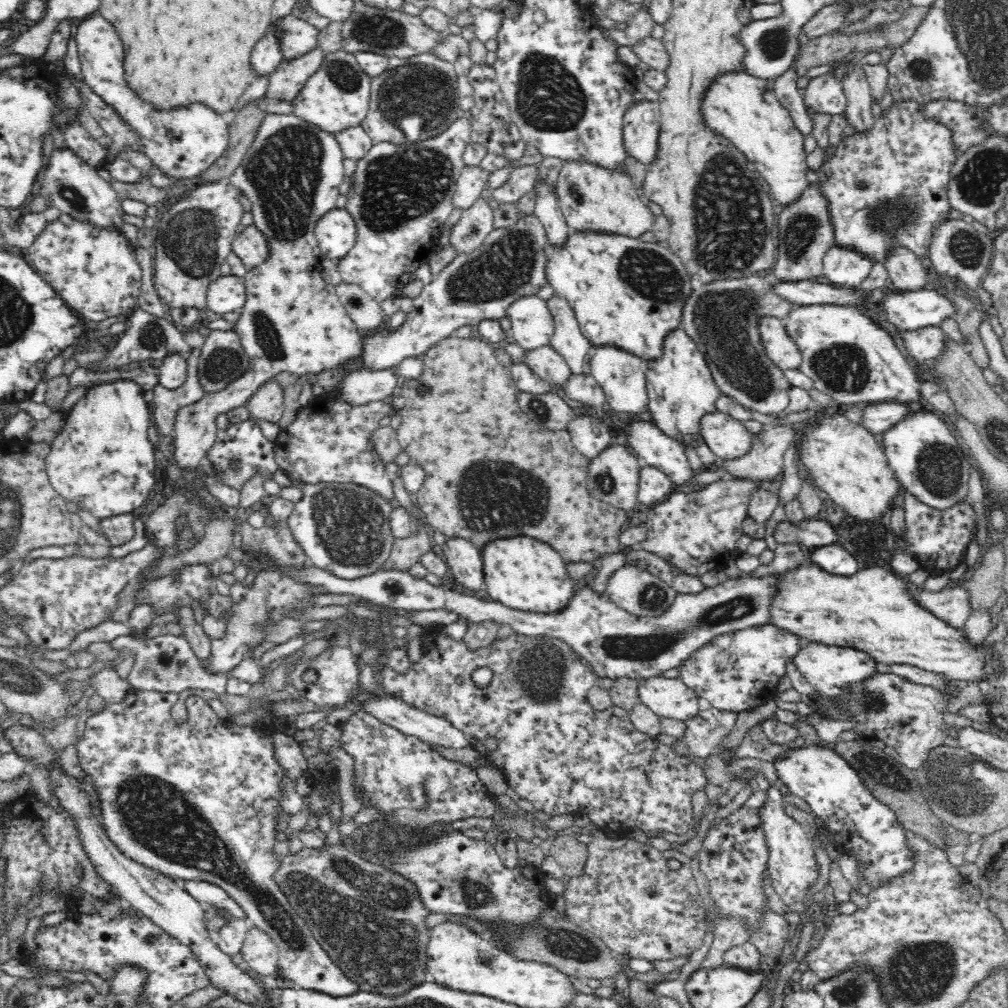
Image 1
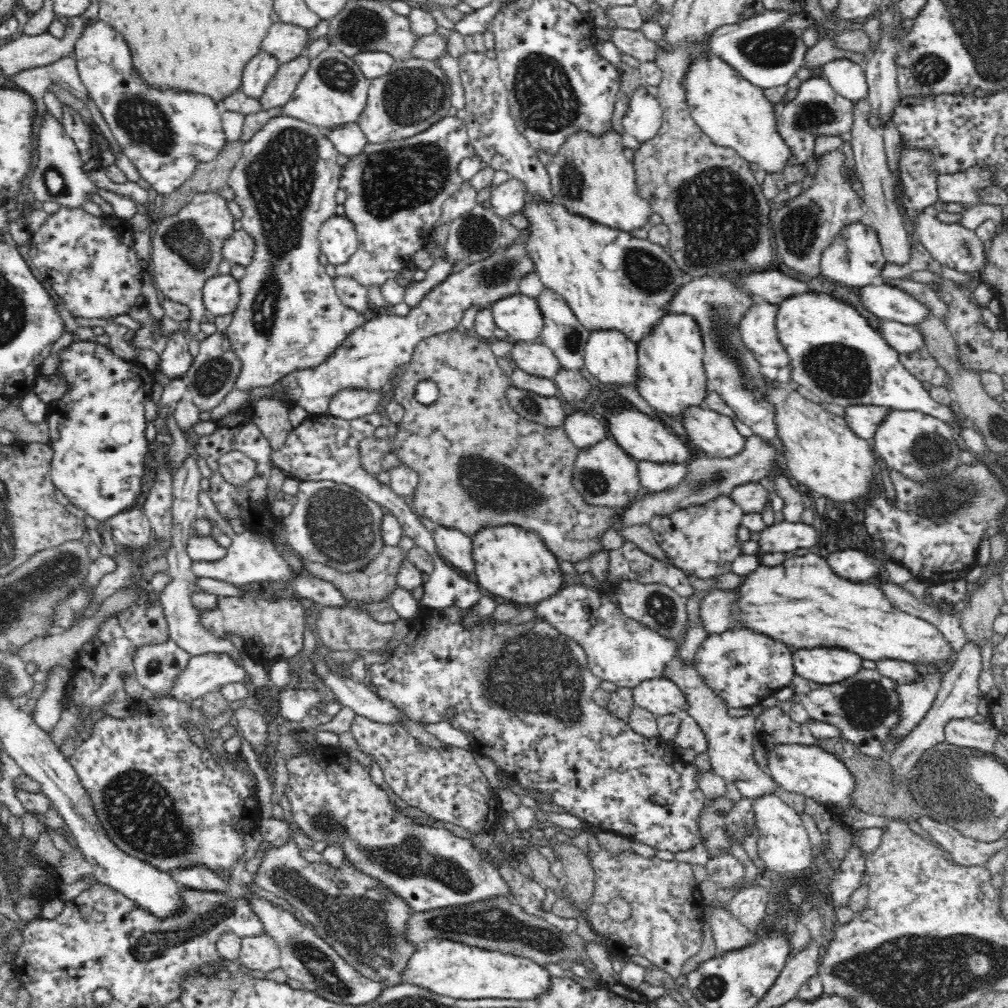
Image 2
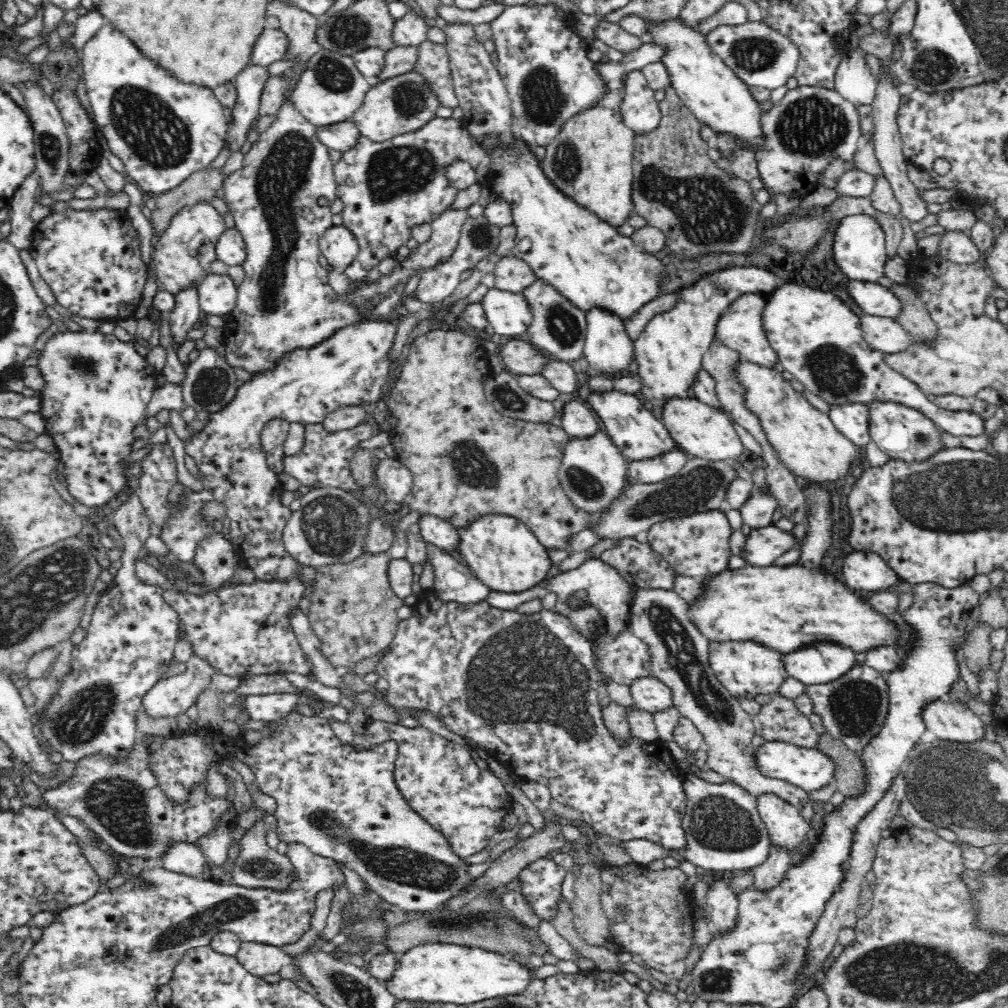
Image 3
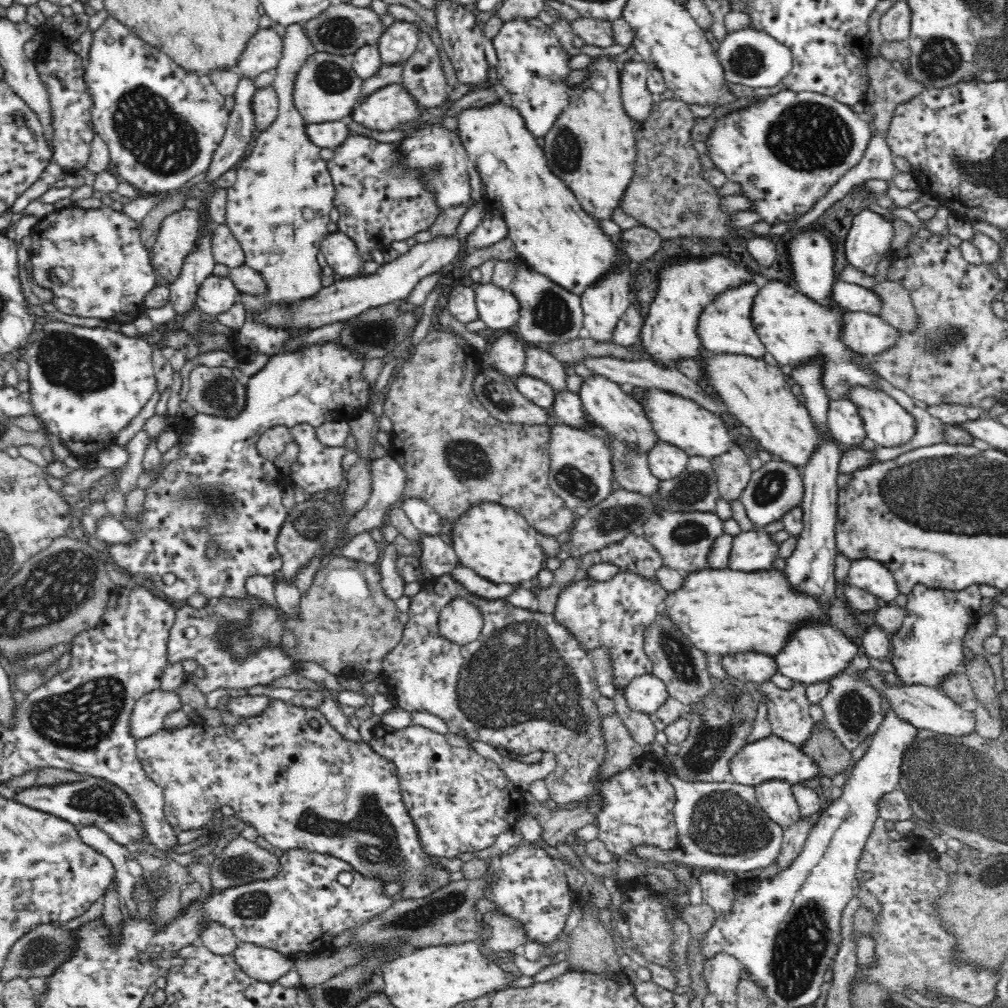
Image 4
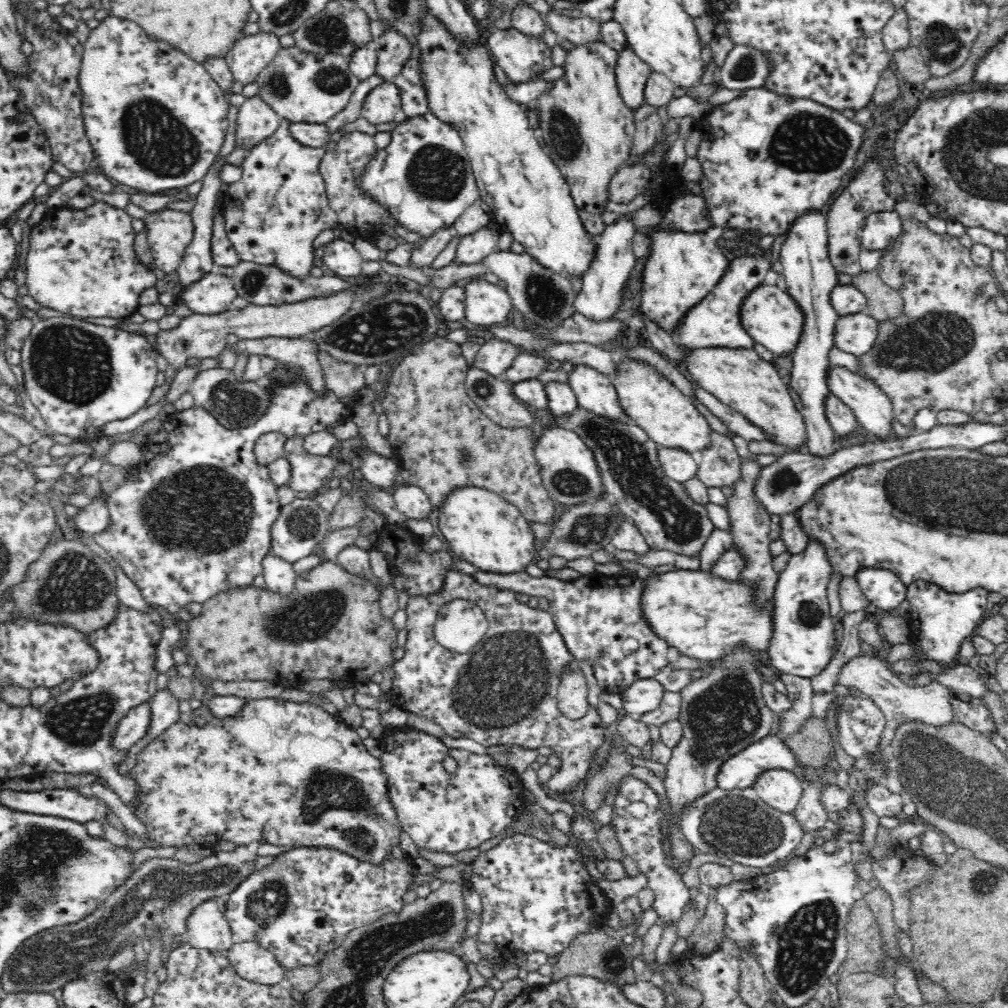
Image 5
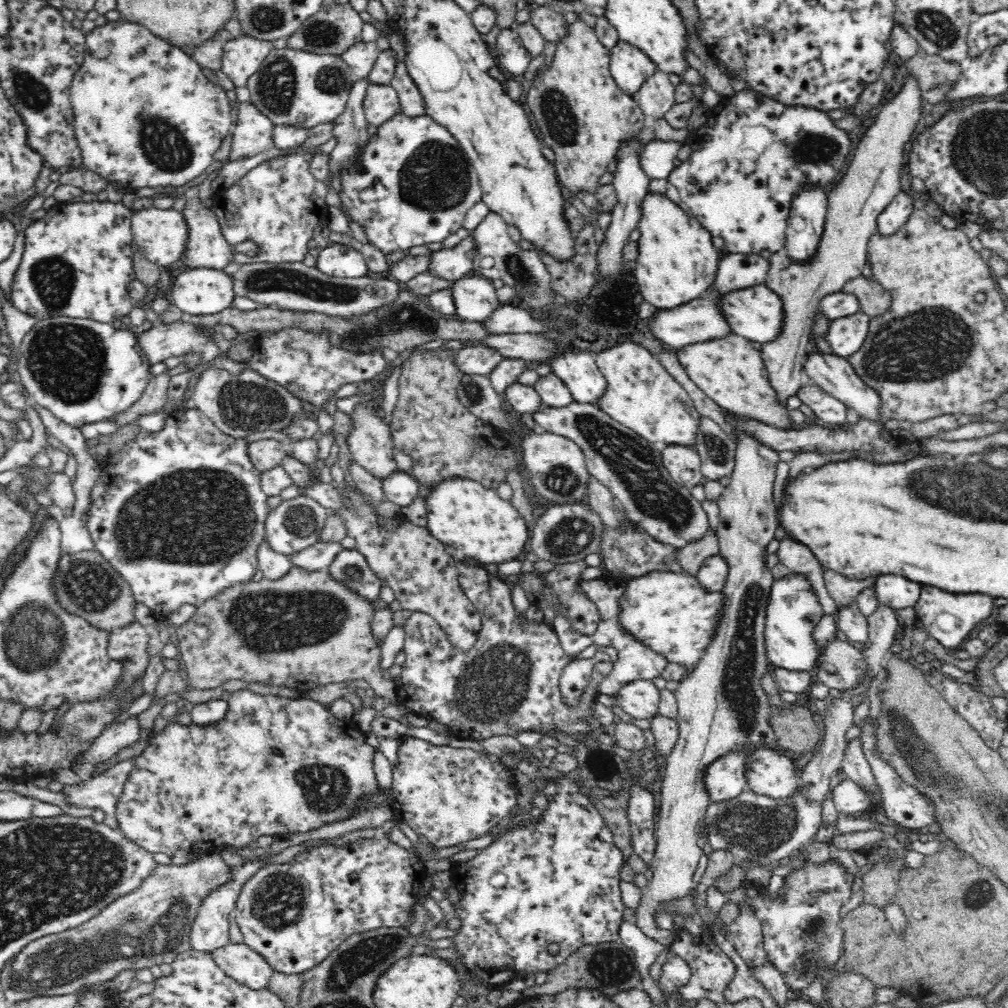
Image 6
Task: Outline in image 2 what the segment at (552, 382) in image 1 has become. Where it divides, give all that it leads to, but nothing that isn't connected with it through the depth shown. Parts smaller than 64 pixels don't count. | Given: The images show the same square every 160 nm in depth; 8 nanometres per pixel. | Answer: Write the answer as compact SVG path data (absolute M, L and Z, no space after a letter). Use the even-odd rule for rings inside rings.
M515 342L507 356L514 366L520 367L528 374L553 380L562 368L558 357L544 343Z

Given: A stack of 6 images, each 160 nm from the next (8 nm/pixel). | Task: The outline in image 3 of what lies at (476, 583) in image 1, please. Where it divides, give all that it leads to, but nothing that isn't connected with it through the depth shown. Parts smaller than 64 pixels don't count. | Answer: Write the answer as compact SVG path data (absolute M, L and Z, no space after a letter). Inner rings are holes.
M421 516L417 522L420 536L445 552L456 552L462 539L452 523L436 516Z

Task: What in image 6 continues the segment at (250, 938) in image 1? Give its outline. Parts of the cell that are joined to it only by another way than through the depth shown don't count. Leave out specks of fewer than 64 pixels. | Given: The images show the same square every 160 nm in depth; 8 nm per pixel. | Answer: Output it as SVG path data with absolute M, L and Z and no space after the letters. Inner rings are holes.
M230 942L213 950L212 954L230 977L256 990L268 987L275 973L266 957L244 943Z

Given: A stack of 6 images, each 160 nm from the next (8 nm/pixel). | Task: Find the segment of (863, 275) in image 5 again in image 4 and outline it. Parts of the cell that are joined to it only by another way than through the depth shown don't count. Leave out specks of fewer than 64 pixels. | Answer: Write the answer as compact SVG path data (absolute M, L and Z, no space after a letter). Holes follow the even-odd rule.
M879 279L872 286L883 303L880 316L901 332L914 332L918 328L918 313L912 296L905 286L896 281Z

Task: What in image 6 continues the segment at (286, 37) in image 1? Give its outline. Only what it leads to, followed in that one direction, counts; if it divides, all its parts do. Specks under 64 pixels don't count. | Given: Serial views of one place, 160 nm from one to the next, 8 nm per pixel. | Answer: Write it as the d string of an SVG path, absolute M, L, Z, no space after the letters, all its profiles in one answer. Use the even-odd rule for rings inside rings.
M246 34L224 42L222 71L236 87L247 86L248 79L258 72L272 49L272 41L260 40Z

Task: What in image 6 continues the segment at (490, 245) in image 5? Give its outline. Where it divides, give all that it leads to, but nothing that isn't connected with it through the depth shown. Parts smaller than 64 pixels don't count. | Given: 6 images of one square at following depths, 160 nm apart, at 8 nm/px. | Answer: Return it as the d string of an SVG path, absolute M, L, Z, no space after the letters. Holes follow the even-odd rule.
M472 234L466 236L460 244L450 248L443 248L432 254L430 271L448 280L460 280L469 274L473 274L473 262L478 250L477 241Z

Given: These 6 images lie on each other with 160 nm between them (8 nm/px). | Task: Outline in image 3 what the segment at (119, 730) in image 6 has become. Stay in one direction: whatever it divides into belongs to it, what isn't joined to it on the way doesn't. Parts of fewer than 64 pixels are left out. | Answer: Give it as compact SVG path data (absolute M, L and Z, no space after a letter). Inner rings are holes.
M193 655L188 662L185 663L186 670L184 674L176 674L175 676L160 679L159 682L145 694L141 705L144 707L148 716L153 719L166 717L176 717L182 713L188 713L197 702L198 696L210 688L214 689L212 678L219 674L219 670L214 664L202 656Z

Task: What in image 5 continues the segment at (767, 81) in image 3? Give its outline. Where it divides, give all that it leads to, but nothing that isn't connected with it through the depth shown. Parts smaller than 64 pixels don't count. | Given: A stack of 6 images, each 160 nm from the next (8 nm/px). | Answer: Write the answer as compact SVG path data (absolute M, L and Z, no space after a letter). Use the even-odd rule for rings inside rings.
M734 44L721 67L721 84L730 90L762 88L774 68L768 53L750 44Z

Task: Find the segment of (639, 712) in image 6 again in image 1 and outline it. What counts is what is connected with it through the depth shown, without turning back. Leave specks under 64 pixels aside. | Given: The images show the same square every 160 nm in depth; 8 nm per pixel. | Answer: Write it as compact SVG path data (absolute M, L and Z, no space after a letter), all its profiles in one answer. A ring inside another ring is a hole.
M662 676L640 679L637 689L641 704L648 706L658 717L686 722L698 717L701 712L698 704L699 696L680 679L668 679Z

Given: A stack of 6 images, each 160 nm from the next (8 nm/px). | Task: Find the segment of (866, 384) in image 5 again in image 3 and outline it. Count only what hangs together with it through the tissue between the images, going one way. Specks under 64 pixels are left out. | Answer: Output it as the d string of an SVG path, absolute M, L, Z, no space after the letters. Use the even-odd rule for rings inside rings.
M870 402L870 438L891 460L912 464L926 462L932 456L949 450L938 425L922 411L894 404L893 402Z

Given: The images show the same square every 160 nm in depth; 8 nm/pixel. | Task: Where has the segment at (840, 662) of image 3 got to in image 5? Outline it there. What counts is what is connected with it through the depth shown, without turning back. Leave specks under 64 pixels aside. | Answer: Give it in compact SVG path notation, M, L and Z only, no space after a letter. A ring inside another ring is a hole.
M820 211L810 212L802 216L788 231L787 240L782 244L779 250L779 260L776 265L779 272L784 276L786 282L786 291L799 303L804 313L804 330L794 356L791 358L791 387L800 397L800 402L803 404L801 410L802 416L807 430L808 454L814 458L828 458L830 454L834 454L838 450L839 438L832 428L828 417L826 416L826 398L828 398L831 390L828 388L828 378L830 366L832 365L829 359L830 350L835 347L834 333L836 322L839 314L834 309L831 303L831 291L835 286L838 286L838 271L830 261L830 251L828 251L829 230L827 227L827 218L820 214ZM808 538L806 546L799 552L791 555L786 568L779 573L771 606L774 608L774 639L769 647L768 655L772 661L772 668L780 671L782 675L810 679L821 674L833 660L839 648L840 640L836 638L834 618L830 614L828 605L828 582L833 574L830 557L826 546L816 538Z

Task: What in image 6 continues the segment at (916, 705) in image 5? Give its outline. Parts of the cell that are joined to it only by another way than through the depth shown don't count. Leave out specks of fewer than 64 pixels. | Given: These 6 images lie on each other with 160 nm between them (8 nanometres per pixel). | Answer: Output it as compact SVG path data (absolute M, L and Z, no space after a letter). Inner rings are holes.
M835 637L828 642L813 675L815 681L841 692L860 689L865 683L872 683L875 679L869 680L871 678L871 667L863 652L856 650L850 641L844 642Z

